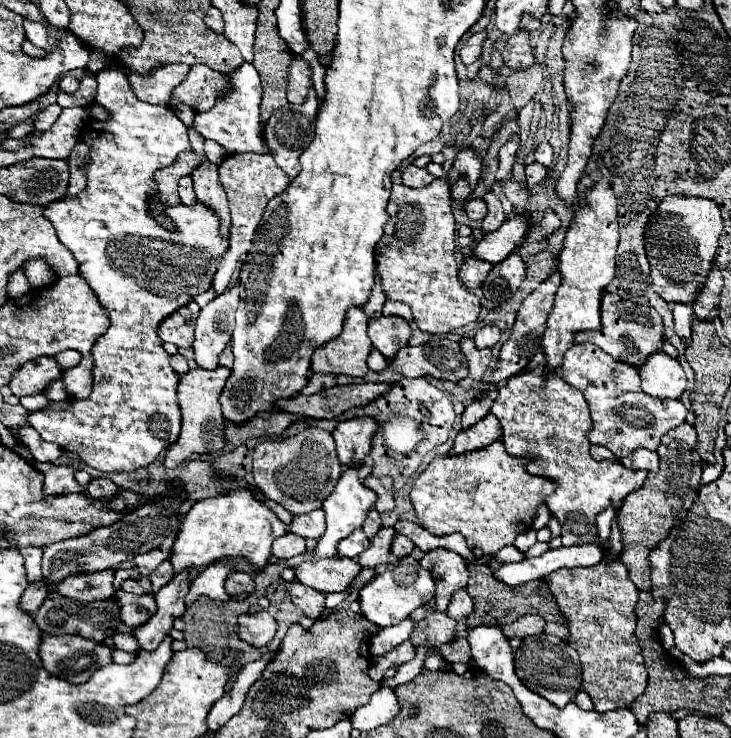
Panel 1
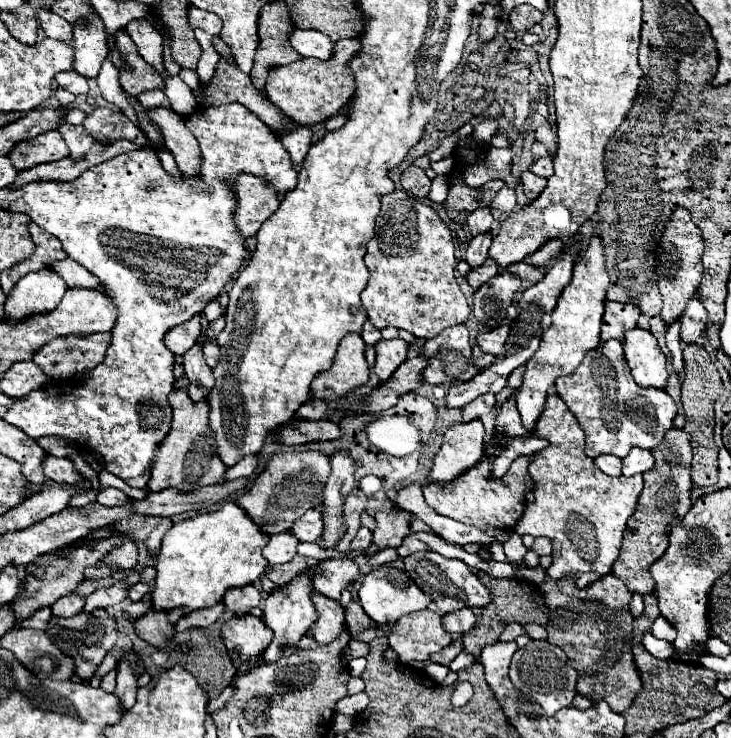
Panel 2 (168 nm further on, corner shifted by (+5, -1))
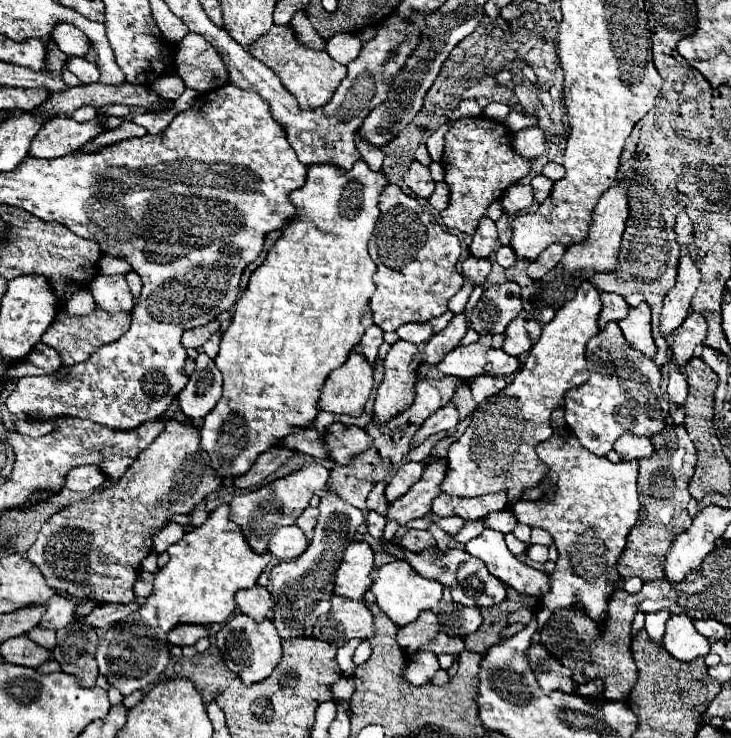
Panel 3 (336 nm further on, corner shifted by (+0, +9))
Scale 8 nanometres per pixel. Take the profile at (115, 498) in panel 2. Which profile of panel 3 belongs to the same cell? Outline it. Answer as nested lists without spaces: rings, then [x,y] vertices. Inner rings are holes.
[[[170,523],[170,525],[164,525],[164,529],[158,529],[154,535],[152,535],[152,543],[154,543],[154,551],[156,553],[164,553],[168,549],[168,545],[180,541],[184,535],[184,529],[182,525],[177,523]]]

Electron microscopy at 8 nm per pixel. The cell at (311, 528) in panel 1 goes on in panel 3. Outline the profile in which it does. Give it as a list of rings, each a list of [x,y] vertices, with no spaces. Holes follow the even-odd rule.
[[[308,507],[308,509],[304,509],[304,513],[298,517],[296,525],[298,525],[306,535],[310,535],[310,533],[314,531],[314,527],[316,527],[316,521],[318,521],[318,509],[316,509],[316,507]]]

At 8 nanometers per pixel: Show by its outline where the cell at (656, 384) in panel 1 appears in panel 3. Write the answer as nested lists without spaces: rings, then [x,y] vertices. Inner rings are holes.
[[[640,303],[638,307],[630,307],[630,313],[626,319],[622,319],[618,325],[634,349],[644,353],[646,357],[656,357],[656,343],[652,337],[652,325],[650,325],[650,307],[648,303]]]

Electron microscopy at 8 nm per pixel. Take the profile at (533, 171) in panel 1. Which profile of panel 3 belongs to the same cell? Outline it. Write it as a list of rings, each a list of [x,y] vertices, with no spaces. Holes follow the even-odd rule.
[[[542,173],[534,175],[532,181],[530,181],[530,185],[534,189],[534,197],[536,197],[538,203],[542,203],[550,195],[550,191],[552,191],[552,181],[546,175],[542,175]]]

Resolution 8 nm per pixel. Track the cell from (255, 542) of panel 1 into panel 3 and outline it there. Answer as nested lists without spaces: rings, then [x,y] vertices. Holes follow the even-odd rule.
[[[218,505],[200,527],[192,529],[192,533],[186,533],[176,545],[170,545],[166,551],[168,551],[170,559],[156,573],[152,595],[146,599],[146,603],[136,613],[128,615],[126,619],[122,619],[116,625],[112,625],[100,641],[100,649],[96,651],[96,661],[98,661],[100,673],[108,679],[108,683],[116,685],[116,689],[122,695],[130,695],[136,689],[146,689],[166,669],[168,659],[170,659],[166,633],[170,629],[174,629],[178,623],[210,625],[210,623],[226,621],[228,615],[236,609],[234,593],[238,589],[248,589],[248,587],[256,585],[258,575],[272,561],[270,551],[252,553],[252,547],[248,545],[240,525],[230,521],[230,505]]]

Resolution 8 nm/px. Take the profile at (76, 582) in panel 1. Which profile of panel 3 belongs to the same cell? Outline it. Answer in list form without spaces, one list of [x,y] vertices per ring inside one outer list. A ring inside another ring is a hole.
[[[56,593],[56,597],[52,597],[52,601],[48,601],[48,609],[40,621],[40,627],[54,629],[54,631],[66,627],[74,619],[76,607],[78,607],[78,603],[72,597],[64,597],[62,593]]]

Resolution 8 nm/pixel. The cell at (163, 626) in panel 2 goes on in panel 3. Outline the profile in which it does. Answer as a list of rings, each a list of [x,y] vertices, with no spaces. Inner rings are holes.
[[[178,625],[176,629],[172,629],[172,633],[168,633],[168,643],[172,645],[194,645],[200,637],[206,637],[206,629],[202,625]]]

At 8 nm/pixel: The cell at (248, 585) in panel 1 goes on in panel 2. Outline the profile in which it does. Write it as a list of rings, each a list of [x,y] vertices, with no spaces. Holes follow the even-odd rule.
[[[247,585],[247,587],[241,587],[241,589],[227,591],[223,603],[229,611],[233,611],[237,615],[247,615],[253,607],[261,605],[261,595],[253,585]]]

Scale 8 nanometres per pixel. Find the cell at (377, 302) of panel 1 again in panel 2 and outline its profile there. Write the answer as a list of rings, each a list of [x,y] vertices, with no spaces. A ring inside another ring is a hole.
[[[367,319],[362,327],[361,337],[367,345],[373,346],[382,339],[380,331],[373,327],[373,324]]]

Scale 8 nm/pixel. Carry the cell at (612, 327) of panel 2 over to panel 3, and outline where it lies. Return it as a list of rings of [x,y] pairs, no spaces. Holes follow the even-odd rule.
[[[602,293],[602,311],[600,311],[600,319],[598,319],[600,329],[604,329],[604,325],[608,325],[610,321],[622,321],[628,315],[628,309],[630,309],[630,305],[624,301],[622,295]]]

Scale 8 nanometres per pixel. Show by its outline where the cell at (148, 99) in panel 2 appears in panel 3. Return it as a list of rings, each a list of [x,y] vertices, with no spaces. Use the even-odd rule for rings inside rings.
[[[164,75],[164,77],[160,77],[160,81],[156,81],[156,85],[152,85],[152,89],[160,97],[174,101],[174,99],[178,99],[182,95],[184,81],[178,75]]]

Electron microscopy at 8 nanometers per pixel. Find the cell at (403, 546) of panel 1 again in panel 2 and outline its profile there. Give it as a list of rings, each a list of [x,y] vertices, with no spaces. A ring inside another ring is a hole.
[[[411,533],[411,535],[405,539],[405,543],[397,547],[397,553],[399,553],[399,557],[403,559],[403,557],[407,557],[407,555],[411,555],[411,553],[415,553],[415,551],[423,551],[423,549],[427,549],[427,545]]]

